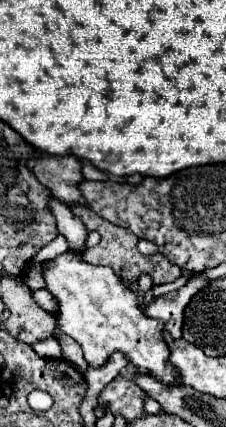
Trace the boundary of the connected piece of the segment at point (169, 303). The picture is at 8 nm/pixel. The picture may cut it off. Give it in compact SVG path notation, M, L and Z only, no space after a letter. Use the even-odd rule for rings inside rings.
M192 278L188 280L186 286L182 286L176 292L164 294L160 298L154 298L146 306L146 314L150 318L162 320L164 322L164 332L170 332L172 338L182 338L182 318L184 318L184 308L192 300L192 296L206 284L204 278Z

